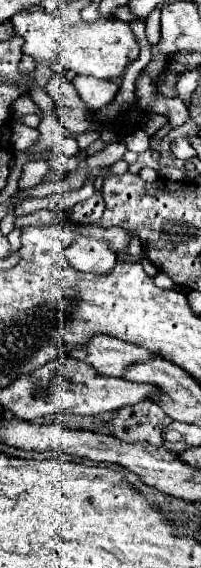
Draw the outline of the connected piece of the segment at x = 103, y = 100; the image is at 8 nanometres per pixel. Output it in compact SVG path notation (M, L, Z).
M74 77L74 87L80 95L80 99L84 101L86 109L90 113L98 113L100 109L104 109L114 97L116 97L116 85L112 81L104 81L104 79L96 79L96 77Z

